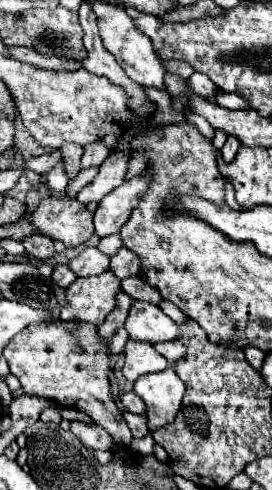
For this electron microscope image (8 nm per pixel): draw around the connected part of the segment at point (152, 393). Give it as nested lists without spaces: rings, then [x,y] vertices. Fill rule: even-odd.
[[[166,368],[164,372],[138,378],[134,392],[144,400],[148,428],[154,432],[176,418],[184,396],[184,382],[172,368]]]

